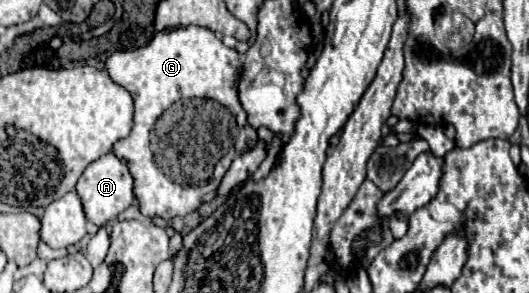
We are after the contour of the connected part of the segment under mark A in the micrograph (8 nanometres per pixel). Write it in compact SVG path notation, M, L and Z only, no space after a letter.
M106 153L104 157L92 161L92 165L88 165L88 169L84 169L84 173L80 175L80 179L76 183L76 191L82 199L86 219L90 223L94 223L96 227L104 225L110 219L116 219L116 215L122 213L124 209L128 209L134 201L132 183L134 181L132 181L132 175L130 175L126 163L120 161L114 153Z

